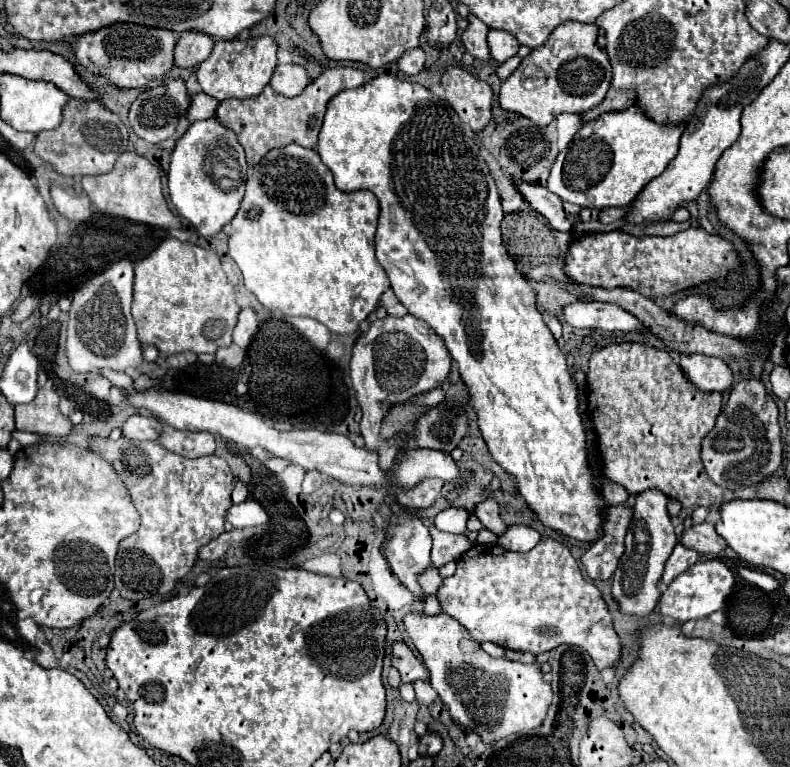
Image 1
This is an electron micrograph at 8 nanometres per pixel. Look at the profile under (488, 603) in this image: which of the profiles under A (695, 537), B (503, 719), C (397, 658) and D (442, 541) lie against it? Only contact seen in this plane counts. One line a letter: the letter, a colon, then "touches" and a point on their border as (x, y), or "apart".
A: apart
B: touches (463, 626)
C: apart
D: touches (465, 552)

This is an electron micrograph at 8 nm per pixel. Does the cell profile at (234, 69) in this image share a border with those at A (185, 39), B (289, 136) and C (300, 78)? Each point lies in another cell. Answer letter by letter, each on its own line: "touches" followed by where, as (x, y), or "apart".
A: touches (208, 56)
B: touches (244, 98)
C: touches (272, 74)

